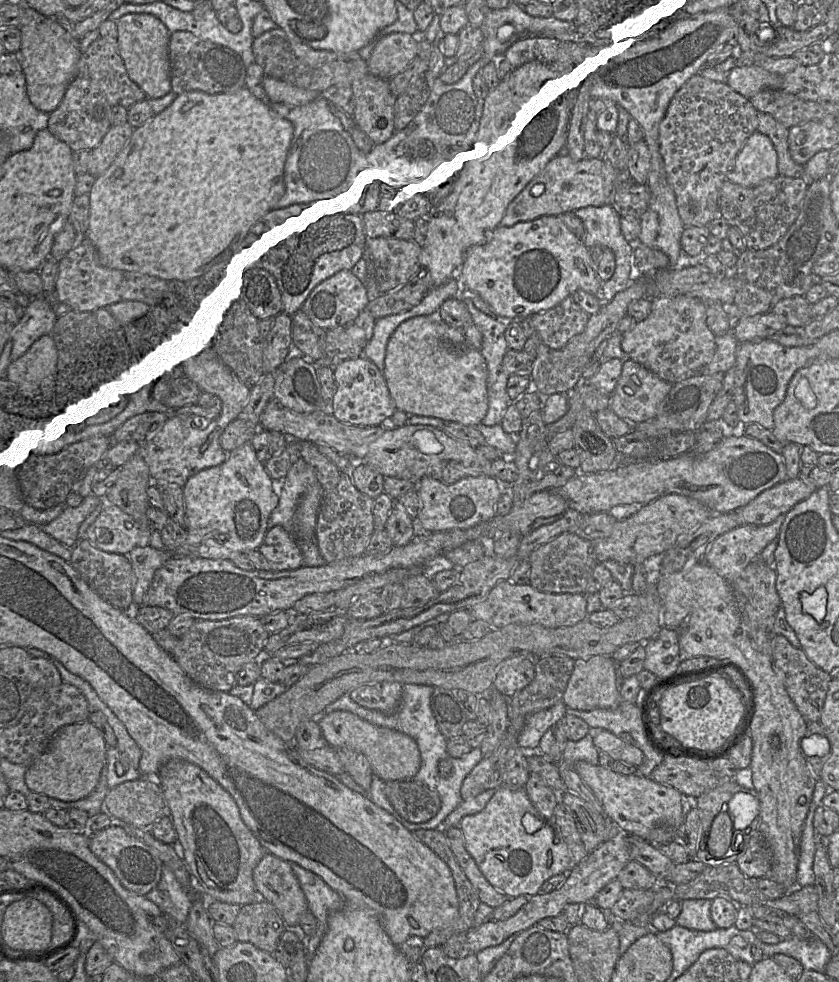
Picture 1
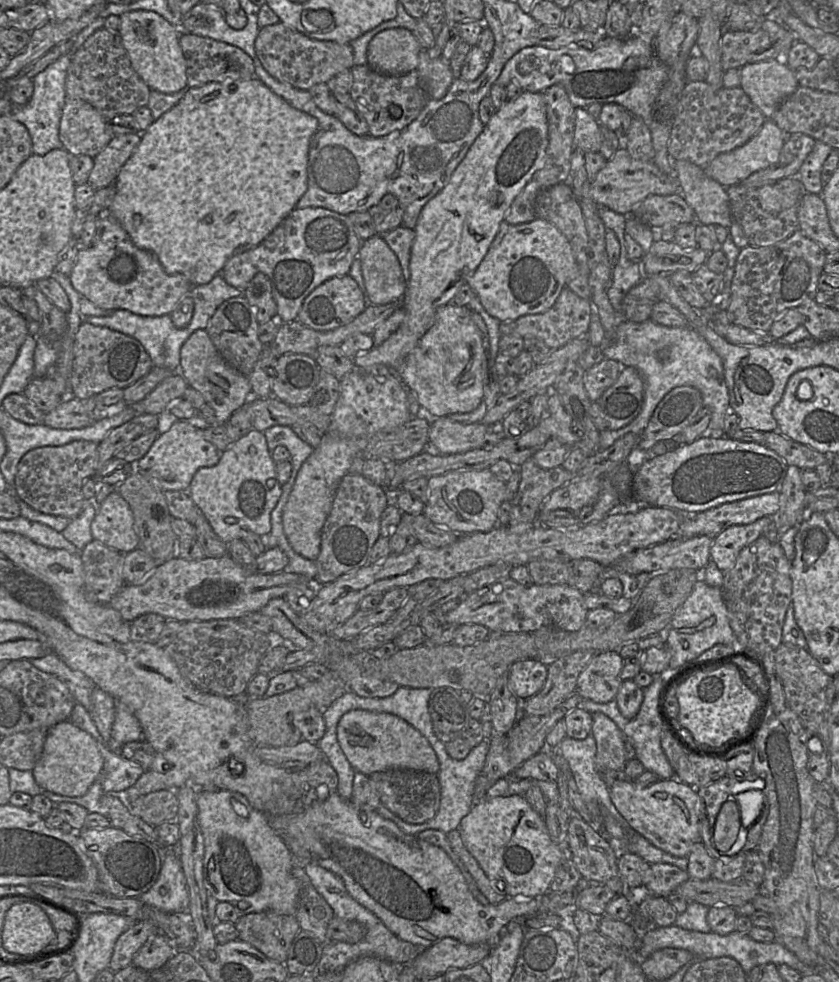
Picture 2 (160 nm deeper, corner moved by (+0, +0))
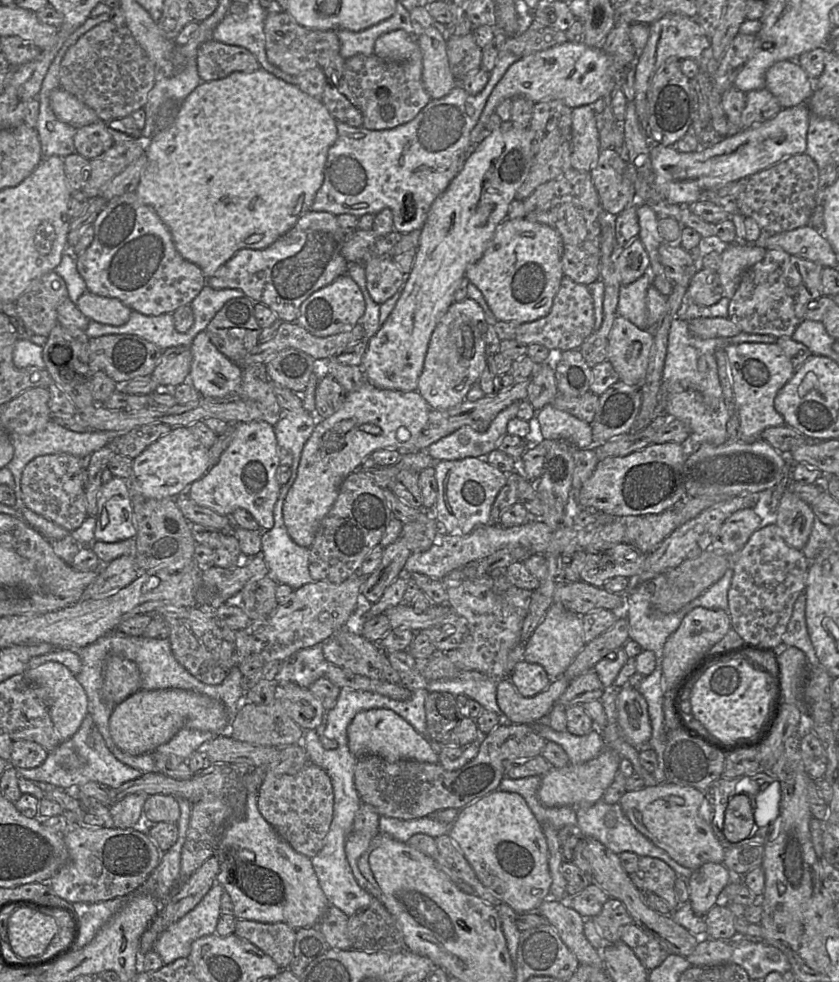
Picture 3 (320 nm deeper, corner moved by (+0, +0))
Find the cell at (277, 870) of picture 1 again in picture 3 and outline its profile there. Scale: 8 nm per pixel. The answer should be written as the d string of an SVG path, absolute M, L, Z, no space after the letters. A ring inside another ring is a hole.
M330 905L324 917L315 926L324 935L331 949L352 949L347 935L349 916L334 905Z

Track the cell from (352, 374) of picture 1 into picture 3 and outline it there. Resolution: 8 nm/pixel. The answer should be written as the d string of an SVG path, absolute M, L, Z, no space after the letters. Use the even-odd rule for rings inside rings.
M366 380L358 390L347 392L342 407L315 426L302 450L296 480L283 504L283 520L291 539L309 549L342 482L374 451L397 450L402 456L419 452L416 442L431 409L417 390L381 389Z

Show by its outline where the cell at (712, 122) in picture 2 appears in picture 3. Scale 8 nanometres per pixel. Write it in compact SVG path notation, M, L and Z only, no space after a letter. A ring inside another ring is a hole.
M766 88L746 93L746 105L741 113L739 125L727 123L727 136L744 131L775 117L783 108L778 99Z

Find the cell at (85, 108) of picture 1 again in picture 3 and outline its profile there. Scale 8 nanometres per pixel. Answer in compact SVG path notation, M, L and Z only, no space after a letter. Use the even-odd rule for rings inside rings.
M102 120L78 128L74 136L76 153L89 161L99 157L113 145L113 137Z

